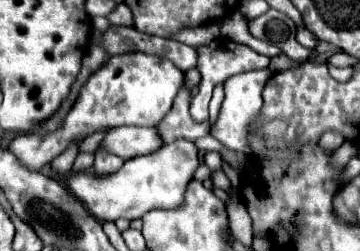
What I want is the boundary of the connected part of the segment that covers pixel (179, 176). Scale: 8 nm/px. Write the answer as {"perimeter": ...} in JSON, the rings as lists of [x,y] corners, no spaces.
{"perimeter":[[[176,139],[162,145],[150,155],[128,159],[120,171],[106,177],[76,173],[66,179],[68,189],[90,209],[90,213],[102,221],[116,221],[120,217],[132,221],[140,219],[152,209],[176,209],[184,203],[184,193],[200,165],[200,151],[188,139]]]}

